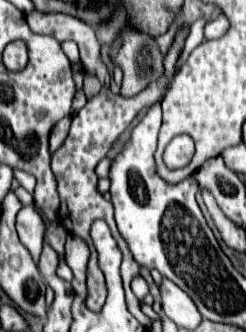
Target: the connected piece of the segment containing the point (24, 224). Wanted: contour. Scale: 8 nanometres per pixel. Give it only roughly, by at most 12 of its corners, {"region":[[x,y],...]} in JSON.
{"region":[[34,205],[20,209],[16,231],[38,261],[46,223]]}

